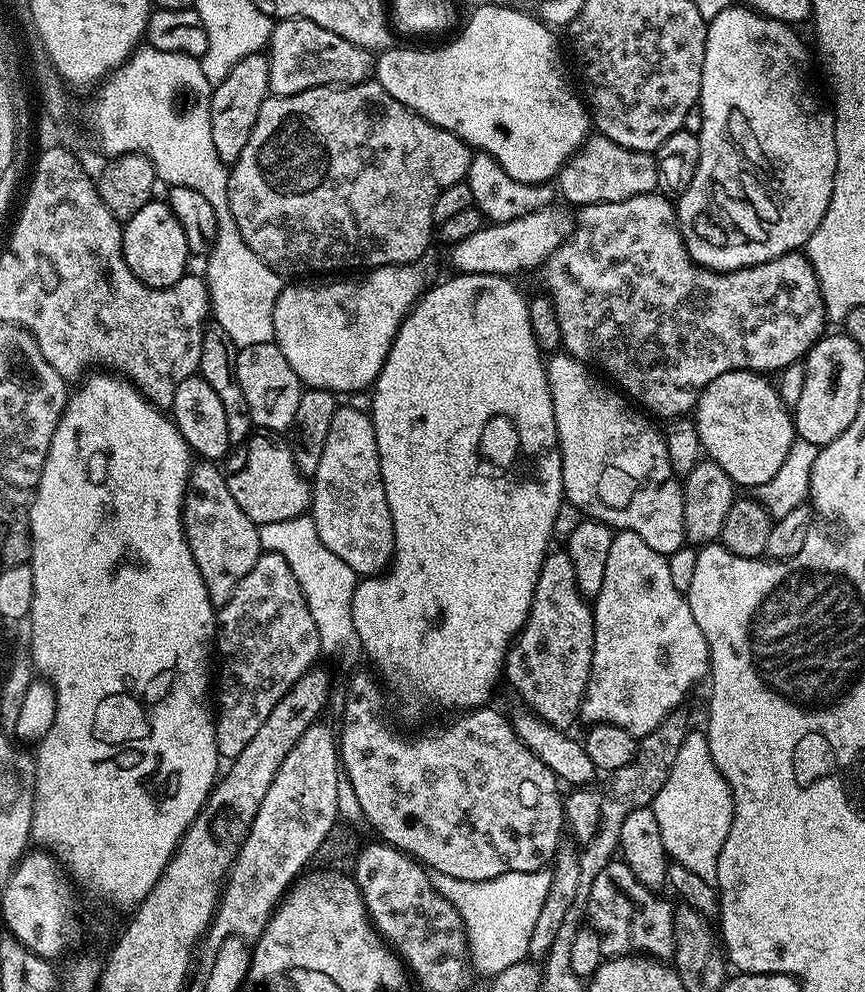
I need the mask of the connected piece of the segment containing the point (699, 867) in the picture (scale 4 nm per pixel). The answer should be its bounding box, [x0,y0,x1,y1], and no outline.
[651,731,732,885]

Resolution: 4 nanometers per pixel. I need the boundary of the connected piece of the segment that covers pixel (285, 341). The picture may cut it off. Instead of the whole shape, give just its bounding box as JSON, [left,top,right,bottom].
[272,262,430,394]

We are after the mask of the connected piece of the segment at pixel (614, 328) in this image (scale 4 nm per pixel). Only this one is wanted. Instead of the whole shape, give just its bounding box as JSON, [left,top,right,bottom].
[538,191,826,422]

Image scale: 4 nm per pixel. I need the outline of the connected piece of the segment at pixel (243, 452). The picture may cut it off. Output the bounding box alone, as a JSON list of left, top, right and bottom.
[226,434,312,526]

